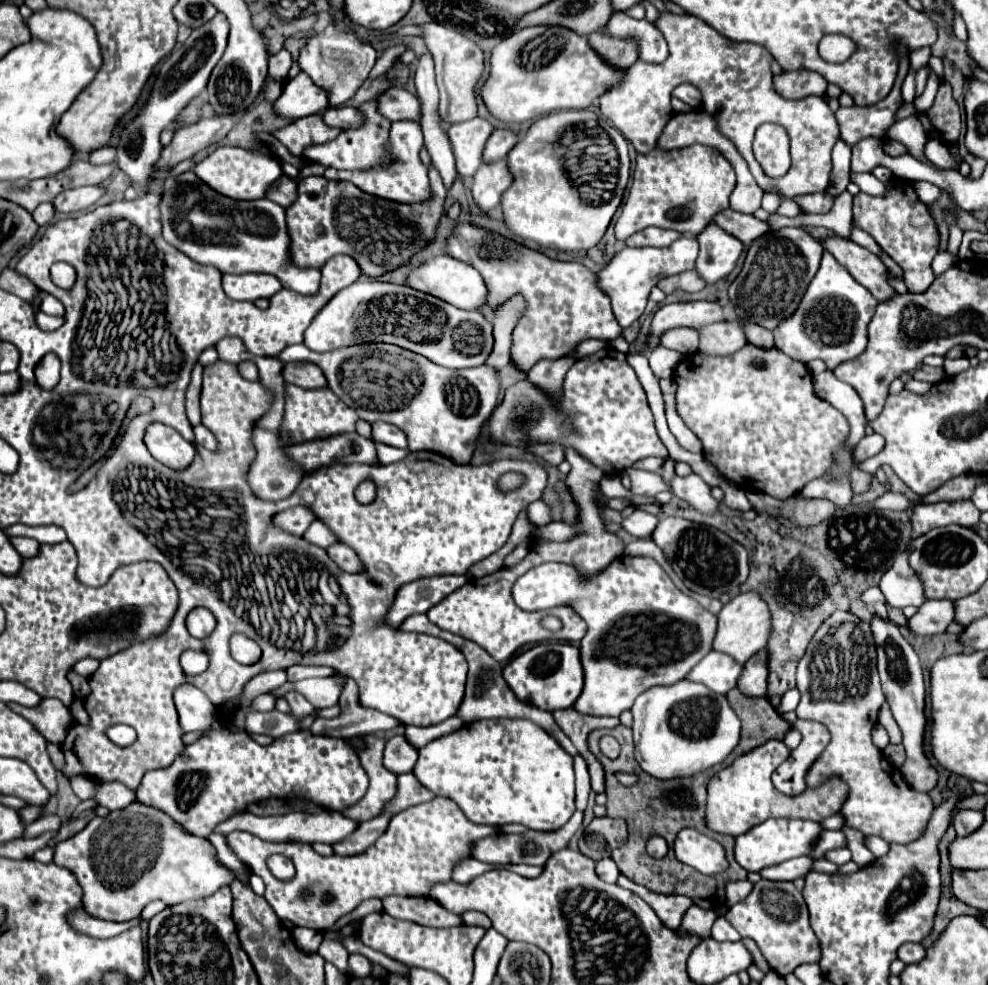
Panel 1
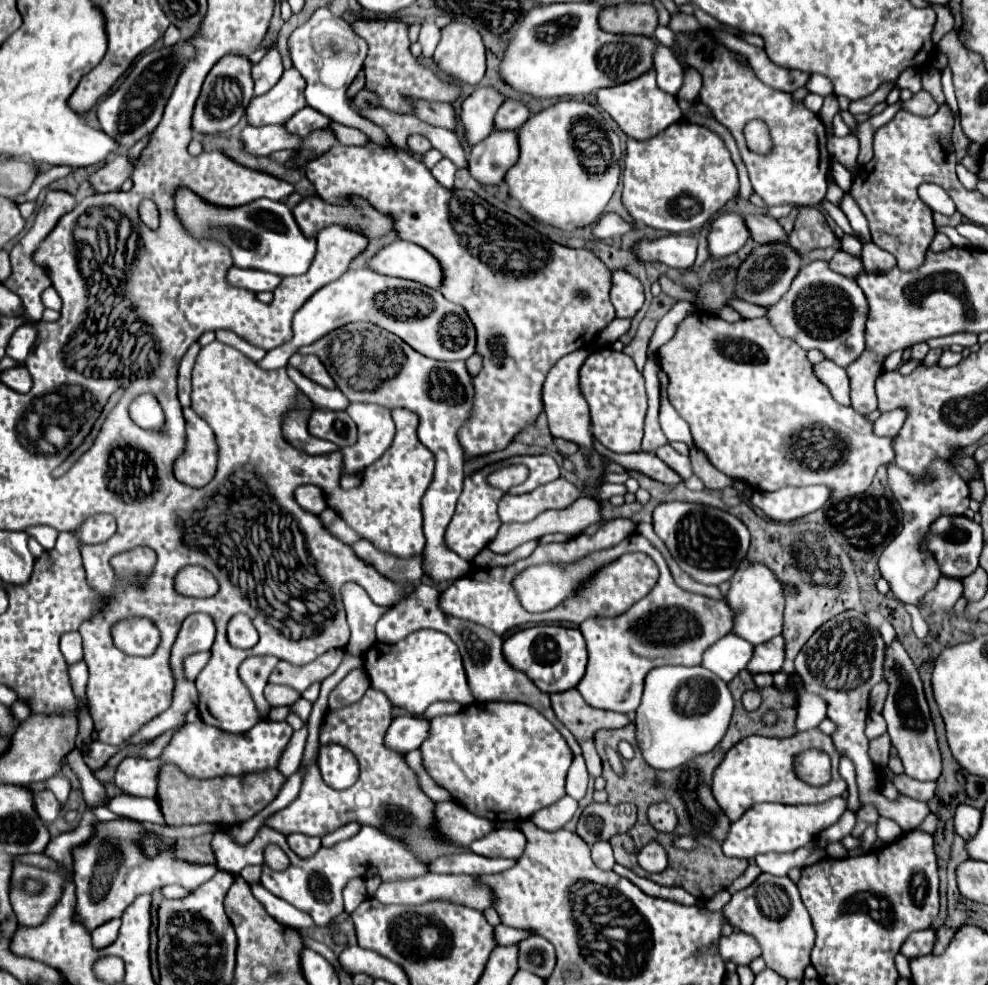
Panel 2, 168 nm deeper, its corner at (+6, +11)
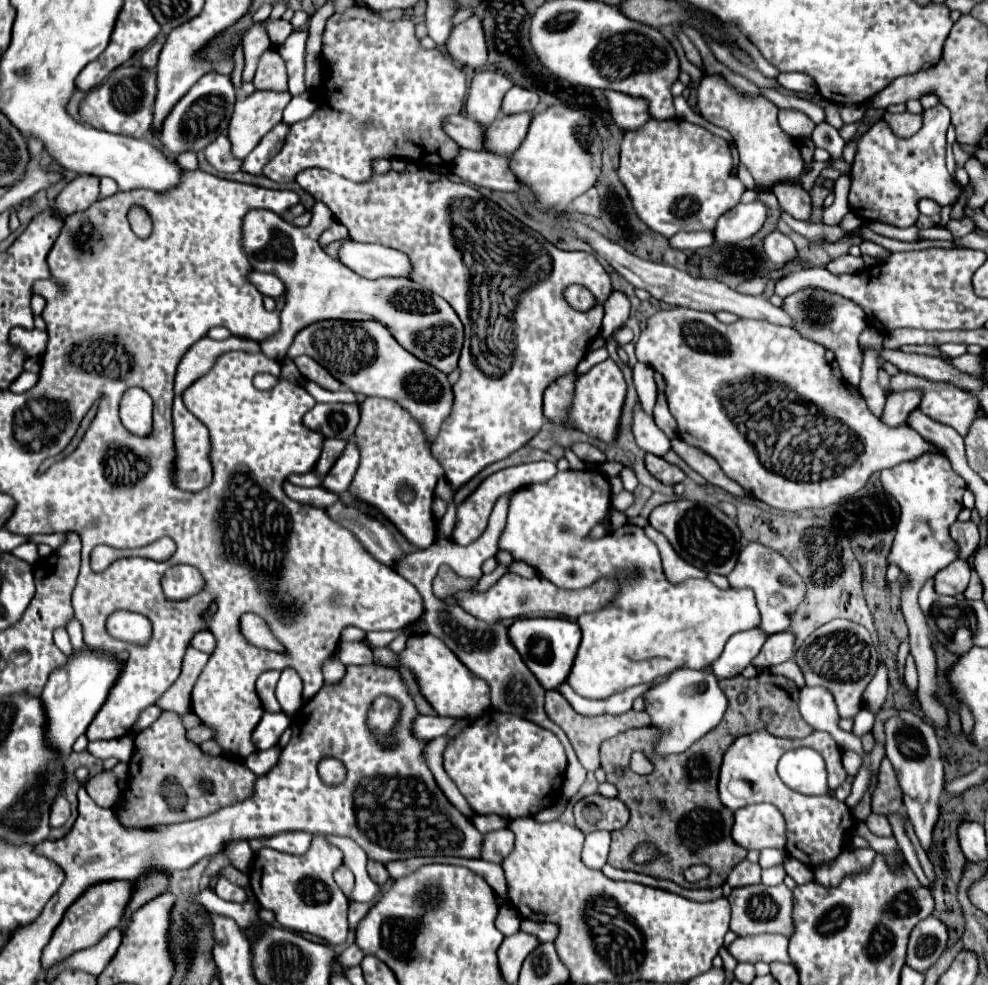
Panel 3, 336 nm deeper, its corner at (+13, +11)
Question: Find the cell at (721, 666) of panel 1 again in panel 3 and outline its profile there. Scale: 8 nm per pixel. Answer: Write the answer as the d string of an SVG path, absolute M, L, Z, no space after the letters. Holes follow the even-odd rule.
M758 628L744 630L730 636L722 654L712 664L714 676L718 680L738 676L752 662L752 658L758 656L764 640L766 640L766 634L762 634Z

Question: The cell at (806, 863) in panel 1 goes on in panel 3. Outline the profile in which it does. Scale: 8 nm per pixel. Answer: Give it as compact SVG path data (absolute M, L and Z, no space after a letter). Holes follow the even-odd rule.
M766 848L766 850L760 850L760 868L770 868L770 866L776 866L782 862L782 852L774 852L774 848Z

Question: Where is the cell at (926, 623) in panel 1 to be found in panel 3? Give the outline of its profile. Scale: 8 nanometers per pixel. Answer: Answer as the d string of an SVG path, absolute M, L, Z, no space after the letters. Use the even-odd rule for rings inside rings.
M954 560L954 564L948 564L934 576L934 590L942 596L956 596L966 590L968 580L970 580L968 562Z

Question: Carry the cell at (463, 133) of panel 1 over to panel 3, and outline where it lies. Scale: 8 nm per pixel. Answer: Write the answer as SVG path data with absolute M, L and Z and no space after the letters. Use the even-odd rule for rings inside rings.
M478 72L468 88L466 114L474 118L480 126L490 126L500 112L504 94L512 86L514 82L498 72Z

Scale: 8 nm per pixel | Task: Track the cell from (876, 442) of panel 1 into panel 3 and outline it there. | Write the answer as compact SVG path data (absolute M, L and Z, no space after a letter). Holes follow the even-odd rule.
M906 390L906 392L896 392L896 394L890 394L888 400L886 400L886 408L884 408L884 414L882 414L882 422L886 426L902 426L906 424L910 412L914 408L918 408L920 404L920 392L914 392L914 390Z

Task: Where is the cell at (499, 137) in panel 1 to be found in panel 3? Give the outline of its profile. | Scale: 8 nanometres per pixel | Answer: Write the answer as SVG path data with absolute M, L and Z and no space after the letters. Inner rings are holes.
M512 86L502 100L502 114L510 116L520 112L534 112L536 106L538 106L538 94L520 86Z

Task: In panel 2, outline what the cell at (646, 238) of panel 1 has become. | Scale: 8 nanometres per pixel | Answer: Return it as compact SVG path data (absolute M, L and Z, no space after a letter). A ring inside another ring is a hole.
M603 212L603 216L597 220L597 224L593 226L593 234L595 238L611 238L611 236L623 236L627 234L631 228L631 224L627 224L619 214L615 212Z

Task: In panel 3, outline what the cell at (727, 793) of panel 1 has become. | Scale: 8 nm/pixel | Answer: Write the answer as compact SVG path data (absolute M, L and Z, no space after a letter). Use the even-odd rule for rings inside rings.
M760 730L736 738L732 746L726 750L720 768L720 778L718 778L718 794L722 804L732 812L758 802L774 804L784 814L788 854L802 860L802 864L806 866L818 866L822 862L834 860L840 854L844 840L850 834L848 830L854 826L854 816L846 804L832 800L830 796L804 796L800 792L790 790L786 784L782 784L782 780L776 774L776 764L786 750L800 748L800 746L814 748L824 756L830 788L838 788L846 780L846 772L840 762L838 744L828 732L812 732L802 740L786 740L786 738L776 738L766 730Z

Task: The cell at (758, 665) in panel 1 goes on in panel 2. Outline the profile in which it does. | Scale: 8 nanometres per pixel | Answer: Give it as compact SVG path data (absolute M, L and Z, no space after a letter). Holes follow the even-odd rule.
M775 636L769 642L755 646L753 660L749 662L747 670L751 674L759 674L759 672L775 674L781 670L783 660L785 660L785 640L783 636Z

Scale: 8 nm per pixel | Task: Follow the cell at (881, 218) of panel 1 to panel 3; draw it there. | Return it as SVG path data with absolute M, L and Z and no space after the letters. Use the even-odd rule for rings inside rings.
M944 104L924 110L922 128L910 138L896 136L888 122L878 120L858 142L858 152L850 174L850 210L866 222L884 222L896 228L908 228L914 226L920 216L920 198L932 198L942 206L956 204L962 194L962 186L950 176L946 168L948 126L950 110Z

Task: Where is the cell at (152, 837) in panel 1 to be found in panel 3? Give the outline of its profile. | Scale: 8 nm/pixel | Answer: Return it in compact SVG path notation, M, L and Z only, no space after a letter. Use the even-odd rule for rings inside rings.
M110 880L110 882L98 882L86 888L82 896L66 910L66 916L62 918L62 924L54 930L52 940L42 952L42 966L48 968L50 964L56 964L58 960L64 960L70 956L70 952L88 948L90 944L96 944L102 938L102 932L122 924L122 916L126 912L126 904L130 904L130 896L134 892L132 880Z

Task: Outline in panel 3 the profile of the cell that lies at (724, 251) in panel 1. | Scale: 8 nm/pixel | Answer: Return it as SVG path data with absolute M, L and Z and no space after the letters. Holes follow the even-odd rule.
M762 202L738 204L722 214L714 228L714 240L720 244L738 244L754 236L766 220L766 206Z

